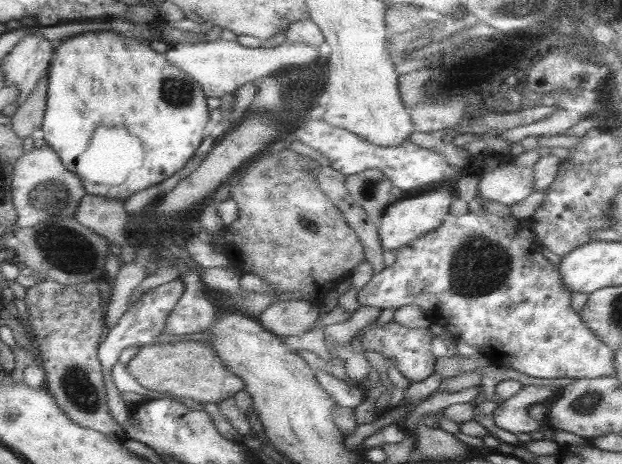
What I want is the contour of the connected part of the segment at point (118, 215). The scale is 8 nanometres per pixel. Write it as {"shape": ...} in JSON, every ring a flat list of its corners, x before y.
{"shape":[[85,194,73,213,73,219,107,239,112,247,119,247,121,263,133,262,135,249,126,240,127,212,123,208,123,201]]}

